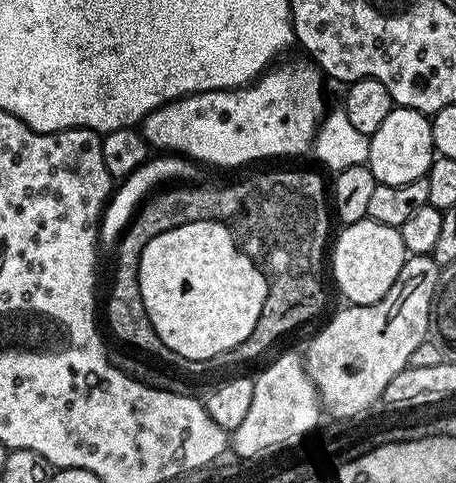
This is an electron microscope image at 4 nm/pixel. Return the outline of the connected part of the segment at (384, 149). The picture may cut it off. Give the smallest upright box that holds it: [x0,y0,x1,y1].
[366,109,437,185]

